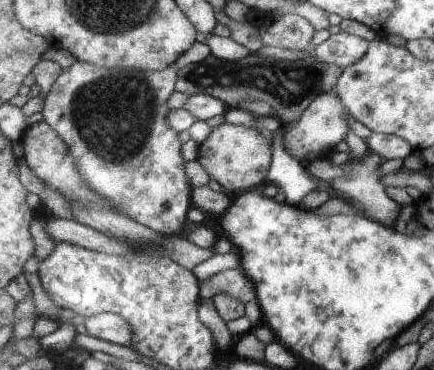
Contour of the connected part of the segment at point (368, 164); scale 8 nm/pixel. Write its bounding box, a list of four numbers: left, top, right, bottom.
[308,152,404,227]

